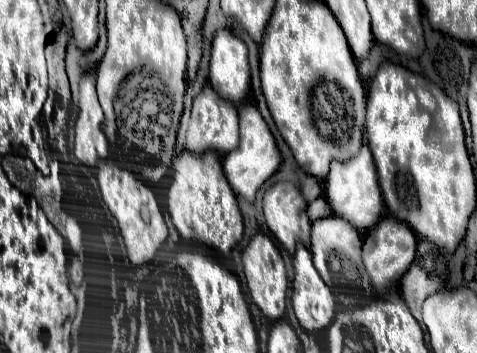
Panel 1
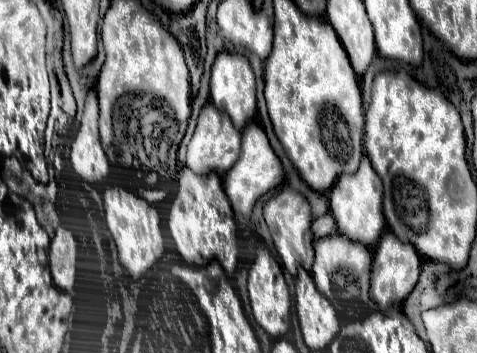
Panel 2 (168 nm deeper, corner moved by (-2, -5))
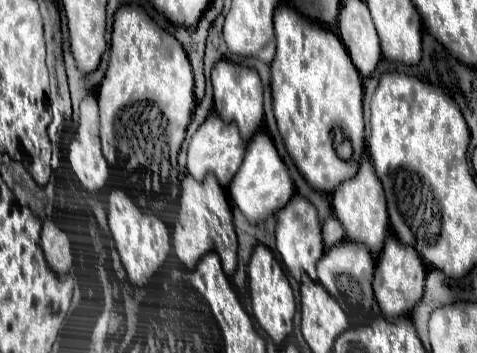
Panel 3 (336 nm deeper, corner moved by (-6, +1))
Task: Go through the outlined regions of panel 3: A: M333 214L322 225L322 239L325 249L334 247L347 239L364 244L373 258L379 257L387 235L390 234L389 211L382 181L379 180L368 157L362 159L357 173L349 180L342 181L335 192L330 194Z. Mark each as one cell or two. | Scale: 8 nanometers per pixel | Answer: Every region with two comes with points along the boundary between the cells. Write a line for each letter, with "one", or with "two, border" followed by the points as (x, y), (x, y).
A: two, border (333, 213), (343, 228), (345, 238)

